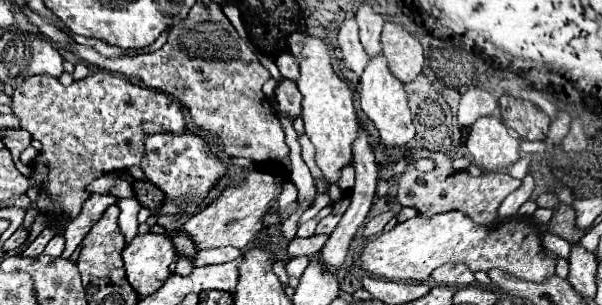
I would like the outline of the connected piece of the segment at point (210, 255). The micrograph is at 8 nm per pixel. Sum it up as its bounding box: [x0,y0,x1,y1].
[193,246,243,266]

